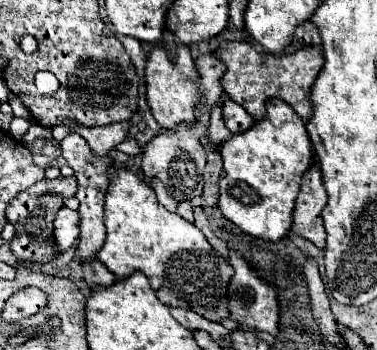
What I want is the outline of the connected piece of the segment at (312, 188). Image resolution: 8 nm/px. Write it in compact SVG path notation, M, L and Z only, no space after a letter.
M314 165L304 177L300 195L296 199L296 211L294 211L294 227L292 233L312 241L318 245L318 249L326 247L326 229L322 225L322 209L328 201L320 167Z

